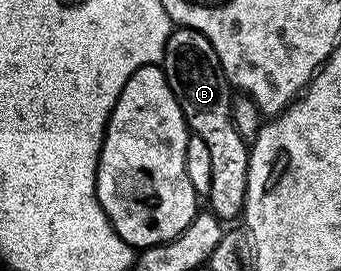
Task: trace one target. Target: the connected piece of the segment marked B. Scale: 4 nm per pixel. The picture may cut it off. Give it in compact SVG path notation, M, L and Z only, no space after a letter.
M174 28L166 41L166 51L162 54L160 65L172 88L172 96L176 96L176 104L180 104L180 112L191 135L204 140L212 156L209 213L221 218L223 223L233 223L230 221L241 215L244 204L250 151L248 144L232 124L232 87L226 79L220 60L203 34L195 30Z

